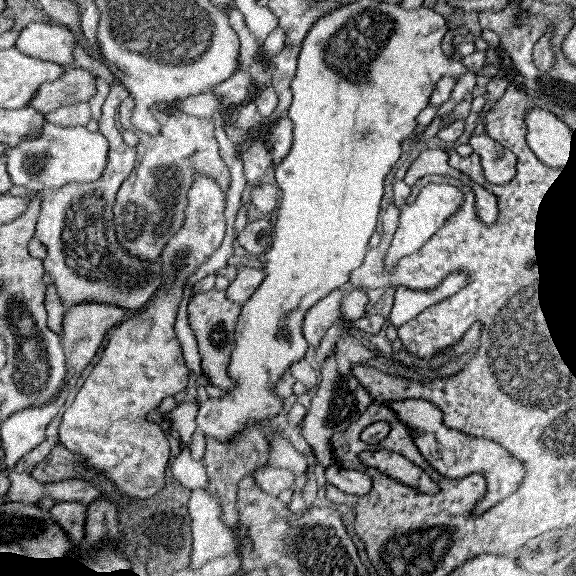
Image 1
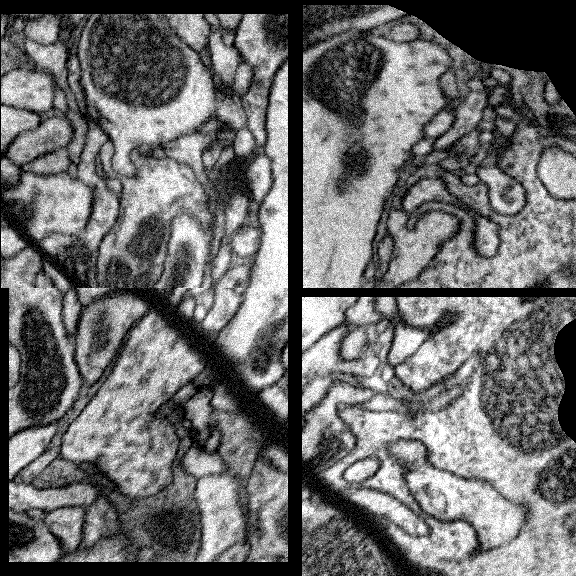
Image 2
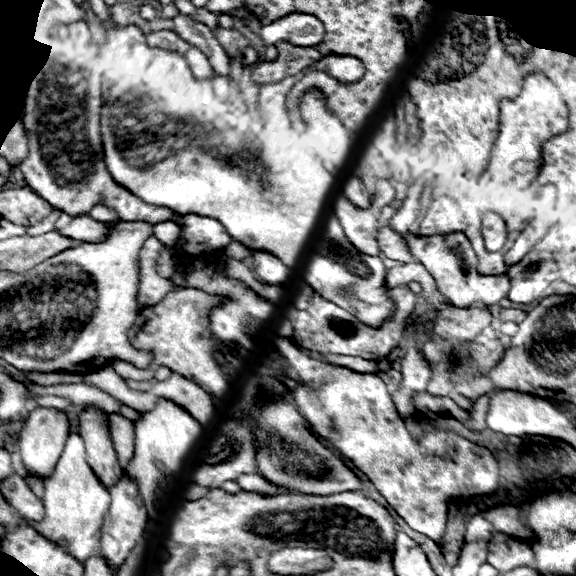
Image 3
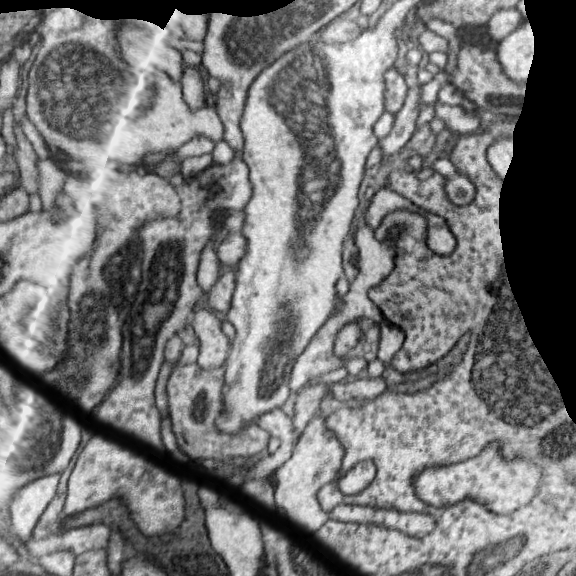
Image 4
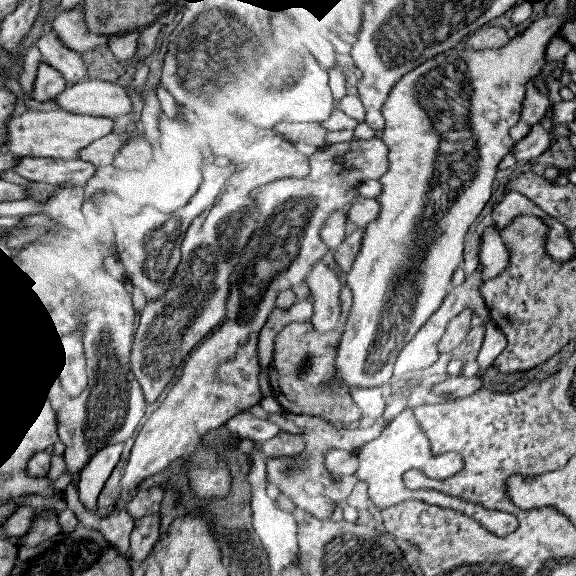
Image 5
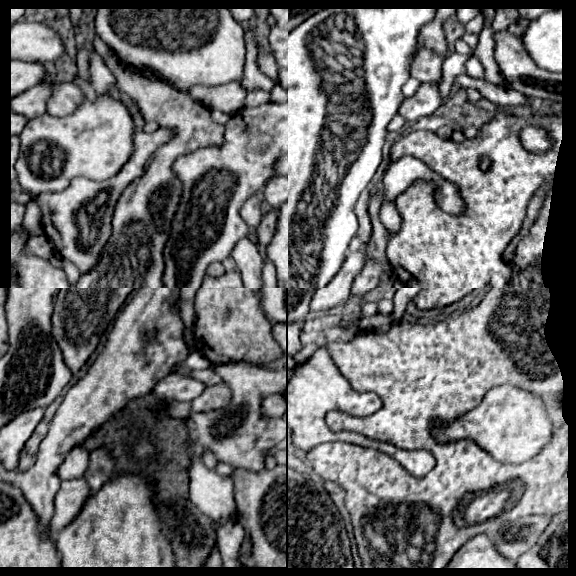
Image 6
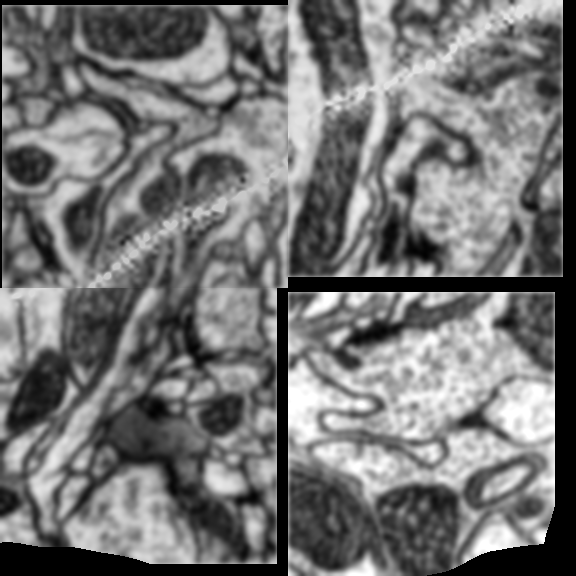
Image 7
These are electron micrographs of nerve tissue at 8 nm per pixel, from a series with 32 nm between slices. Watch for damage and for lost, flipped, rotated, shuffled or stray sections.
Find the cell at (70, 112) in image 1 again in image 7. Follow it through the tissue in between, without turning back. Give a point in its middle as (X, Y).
(37, 109)

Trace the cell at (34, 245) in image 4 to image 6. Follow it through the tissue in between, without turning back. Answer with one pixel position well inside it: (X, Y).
(96, 142)

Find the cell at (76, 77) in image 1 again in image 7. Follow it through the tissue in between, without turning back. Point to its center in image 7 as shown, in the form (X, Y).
(7, 119)

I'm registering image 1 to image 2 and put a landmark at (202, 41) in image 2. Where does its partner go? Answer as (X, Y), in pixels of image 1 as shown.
(232, 4)

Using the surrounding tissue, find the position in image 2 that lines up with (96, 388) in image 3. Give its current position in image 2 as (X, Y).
(82, 128)

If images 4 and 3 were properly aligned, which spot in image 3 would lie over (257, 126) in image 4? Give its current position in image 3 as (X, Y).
(156, 187)

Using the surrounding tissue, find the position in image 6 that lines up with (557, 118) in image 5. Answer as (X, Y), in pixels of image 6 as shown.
(451, 71)

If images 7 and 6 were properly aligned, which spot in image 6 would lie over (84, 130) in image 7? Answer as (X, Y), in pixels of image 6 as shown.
(101, 124)

